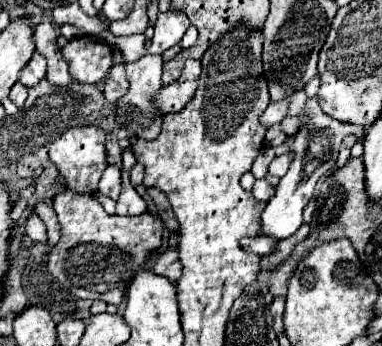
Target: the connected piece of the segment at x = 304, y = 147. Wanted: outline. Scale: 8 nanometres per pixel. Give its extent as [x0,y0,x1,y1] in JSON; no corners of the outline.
[261,97,355,239]

